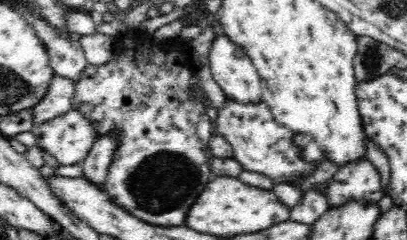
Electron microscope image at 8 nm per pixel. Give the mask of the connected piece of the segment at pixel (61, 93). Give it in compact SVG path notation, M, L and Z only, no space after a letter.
M54 74L43 100L31 108L33 124L41 124L69 112L73 108L75 85L73 80Z

